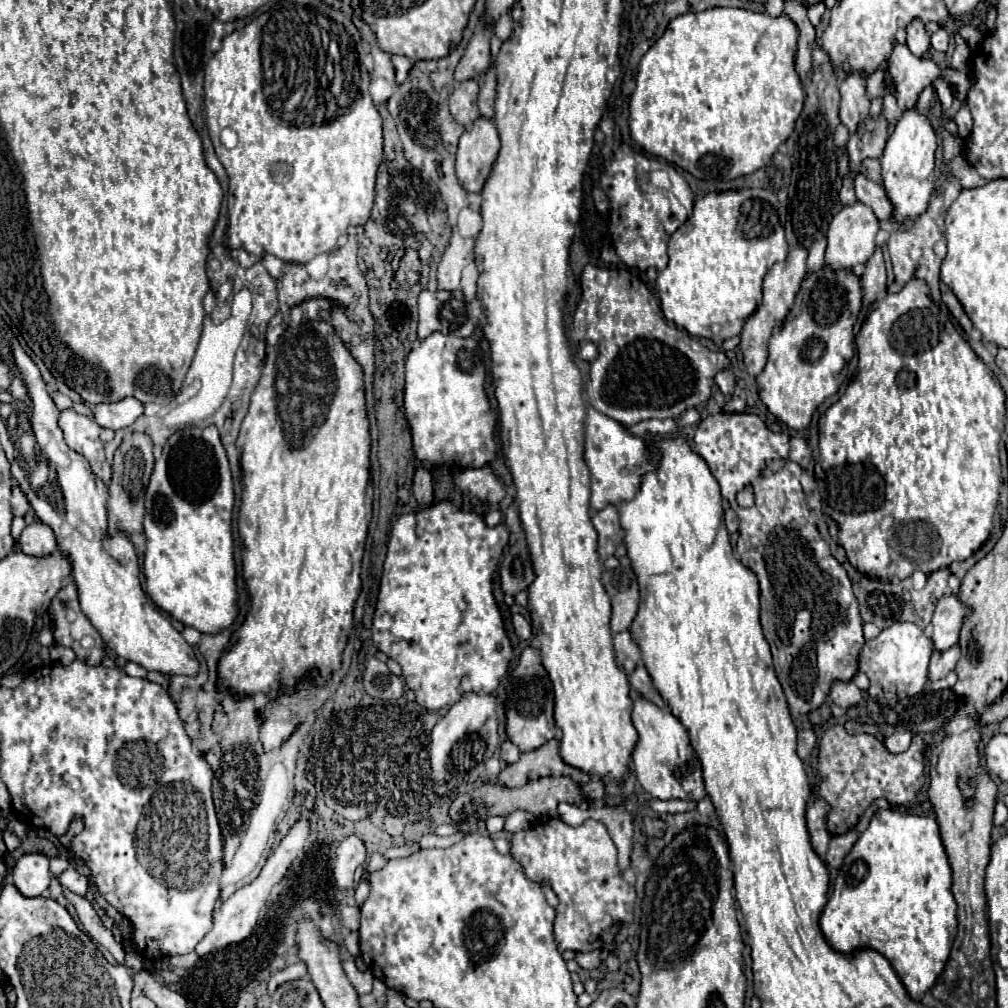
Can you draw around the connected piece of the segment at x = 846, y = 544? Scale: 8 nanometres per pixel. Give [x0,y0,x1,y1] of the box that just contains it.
[819,278,1005,580]

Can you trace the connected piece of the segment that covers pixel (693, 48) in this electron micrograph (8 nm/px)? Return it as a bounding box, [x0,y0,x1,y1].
[629,8,805,180]

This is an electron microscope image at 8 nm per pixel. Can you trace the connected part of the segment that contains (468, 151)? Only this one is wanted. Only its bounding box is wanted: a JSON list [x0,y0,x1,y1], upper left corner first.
[457,118,499,194]

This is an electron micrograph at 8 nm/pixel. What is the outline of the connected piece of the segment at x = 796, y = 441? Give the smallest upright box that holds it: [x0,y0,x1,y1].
[789,436,811,468]

